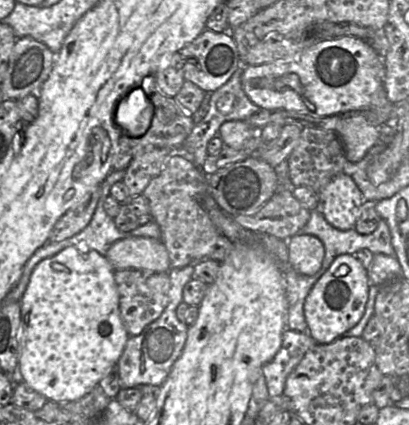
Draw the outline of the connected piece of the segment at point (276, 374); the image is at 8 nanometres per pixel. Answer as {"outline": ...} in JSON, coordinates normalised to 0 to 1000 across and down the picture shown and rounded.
{"outline":[[[697,774],[687,819],[665,849],[641,861],[660,934],[692,929],[704,882],[773,809],[753,781]]]}

